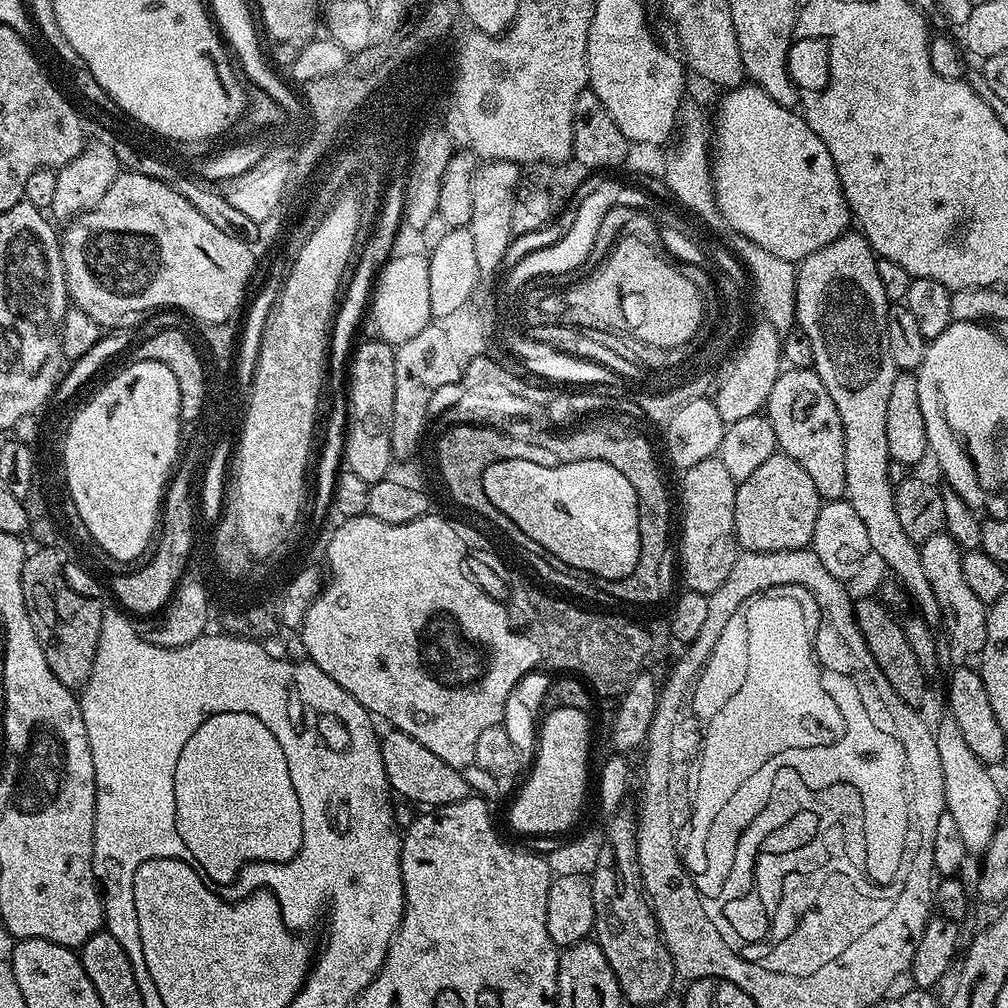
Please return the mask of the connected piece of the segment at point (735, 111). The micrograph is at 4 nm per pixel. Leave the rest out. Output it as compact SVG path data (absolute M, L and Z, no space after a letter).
M745 82L740 87L725 91L723 94L725 96L720 100L720 109L716 112L714 155L711 157L710 165L713 194L727 227L733 233L745 236L757 243L758 246L769 251L770 254L774 254L775 257L793 262L804 260L810 254L814 254L814 250L822 250L822 246L830 246L830 242L834 242L849 231L850 213L838 178L836 163L834 158L830 158L830 150L826 150L826 142L822 142L822 138L818 138L818 134L814 134L814 130L810 130L803 115L799 111L778 106L778 102L774 102L774 98L770 98L770 94L766 94L766 90L762 90L757 84L751 82Z

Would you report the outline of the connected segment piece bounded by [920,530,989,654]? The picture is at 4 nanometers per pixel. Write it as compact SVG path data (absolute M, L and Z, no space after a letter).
M941 530L930 539L920 544L922 554L922 567L926 570L926 579L930 582L930 590L934 590L934 598L938 598L940 618L943 631L948 631L948 636L964 652L978 654L986 646L986 622L988 621L989 605L982 602L982 598L976 597L970 590L966 578L962 575L962 549L956 544L954 538L946 531Z

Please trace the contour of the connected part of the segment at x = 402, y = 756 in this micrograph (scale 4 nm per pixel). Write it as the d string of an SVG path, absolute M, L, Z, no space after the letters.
M388 730L388 733L380 736L380 749L382 750L382 766L386 766L388 787L397 797L416 806L440 808L450 802L462 802L470 795L466 778L462 778L462 774L458 774L454 766L446 766L446 762L438 758L438 754L426 750L422 742L410 738L410 734Z

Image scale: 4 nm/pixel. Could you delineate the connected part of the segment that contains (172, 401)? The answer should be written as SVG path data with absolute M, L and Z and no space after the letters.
M136 360L113 380L106 381L88 404L81 403L63 433L65 482L78 514L108 560L129 560L142 554L150 538L157 535L166 485L181 452L180 418L180 395L174 373L162 362Z

